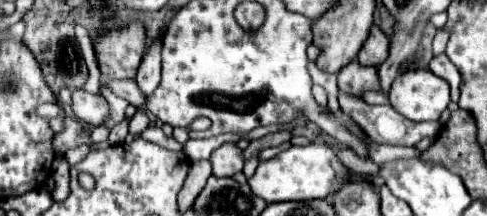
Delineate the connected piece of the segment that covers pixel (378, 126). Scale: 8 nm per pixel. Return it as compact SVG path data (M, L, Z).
M338 91L340 109L348 113L364 133L376 143L390 143L390 145L416 145L424 137L436 137L440 123L414 123L400 113L396 113L390 105L368 105L362 99L342 95Z

